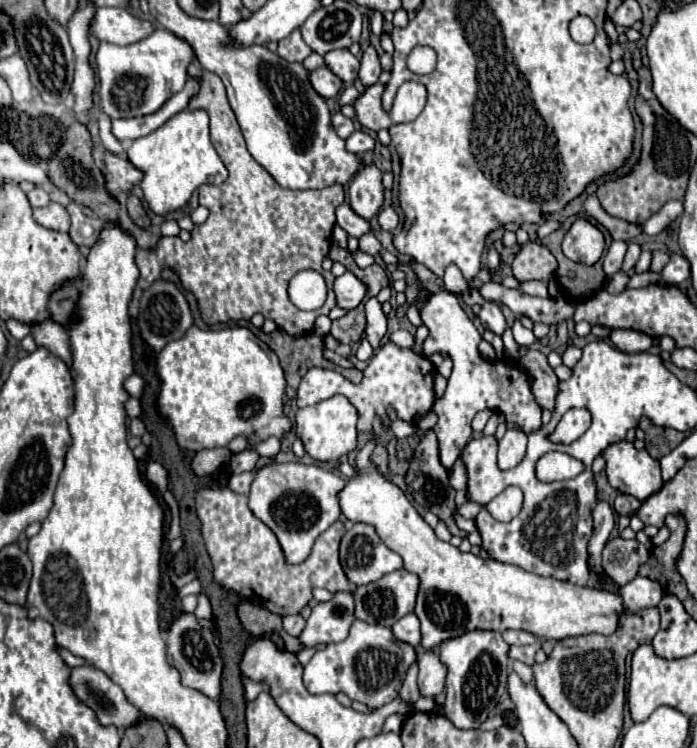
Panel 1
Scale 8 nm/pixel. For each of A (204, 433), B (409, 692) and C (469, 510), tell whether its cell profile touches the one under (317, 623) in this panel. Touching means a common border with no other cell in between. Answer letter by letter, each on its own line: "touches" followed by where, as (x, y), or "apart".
A: apart
B: apart
C: apart

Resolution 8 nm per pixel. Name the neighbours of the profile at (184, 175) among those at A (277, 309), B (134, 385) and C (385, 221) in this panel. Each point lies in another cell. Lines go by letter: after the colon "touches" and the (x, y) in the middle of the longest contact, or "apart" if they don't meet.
A: touches (212, 144)
B: apart
C: apart

